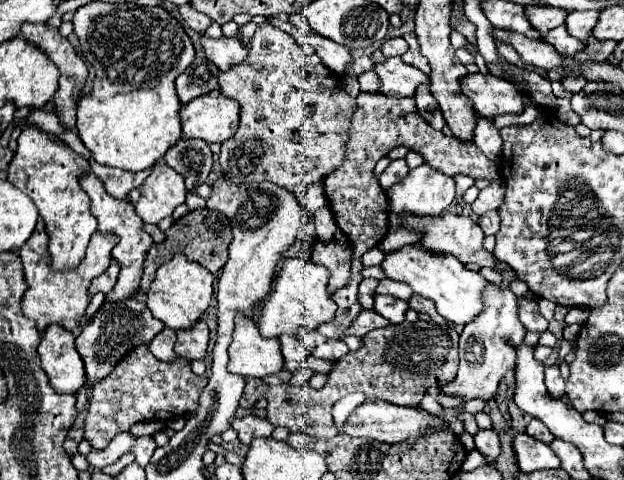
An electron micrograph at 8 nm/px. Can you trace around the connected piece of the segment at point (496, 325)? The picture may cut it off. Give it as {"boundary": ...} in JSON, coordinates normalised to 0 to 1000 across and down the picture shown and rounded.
{"boundary":[[[798,546],[795,563],[804,567],[808,588],[804,604],[795,600],[792,592],[782,592],[776,604],[776,650],[756,667],[753,675],[744,679],[737,692],[737,767],[734,779],[724,796],[705,804],[705,817],[724,829],[740,829],[740,833],[756,833],[756,829],[772,829],[785,833],[798,808],[798,796],[804,783],[824,767],[827,754],[827,729],[808,713],[814,700],[821,713],[837,713],[843,683],[830,667],[830,621],[827,613],[817,608],[817,567],[808,567],[808,546]]]}

